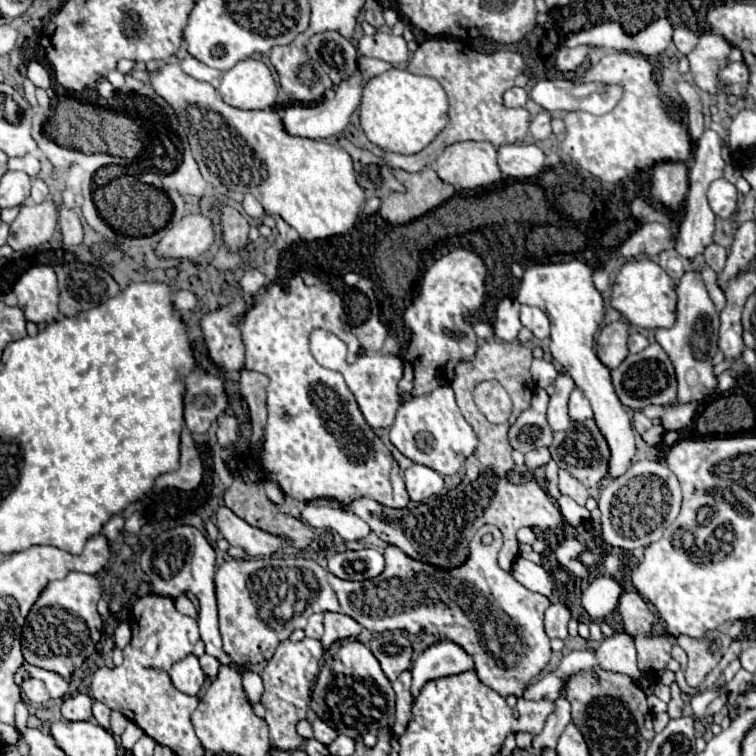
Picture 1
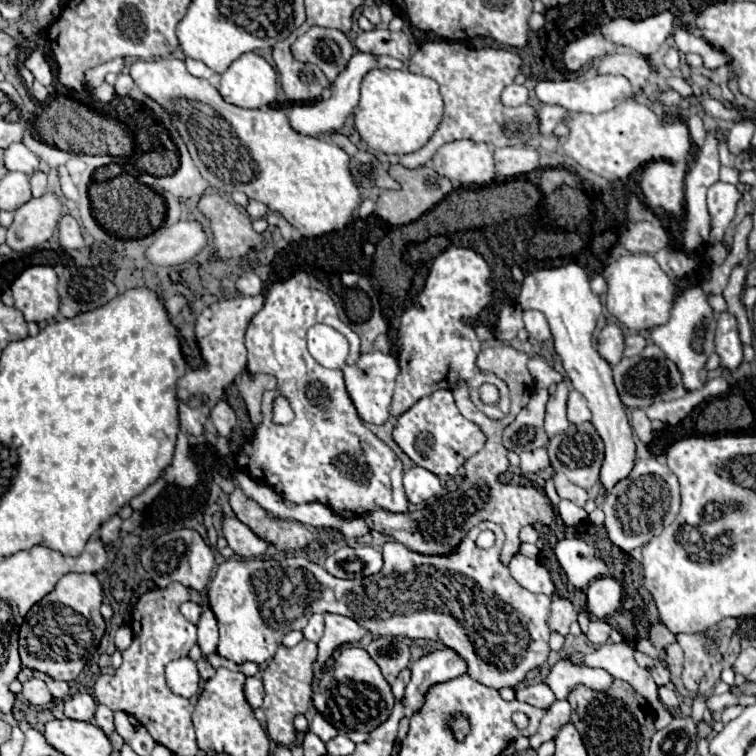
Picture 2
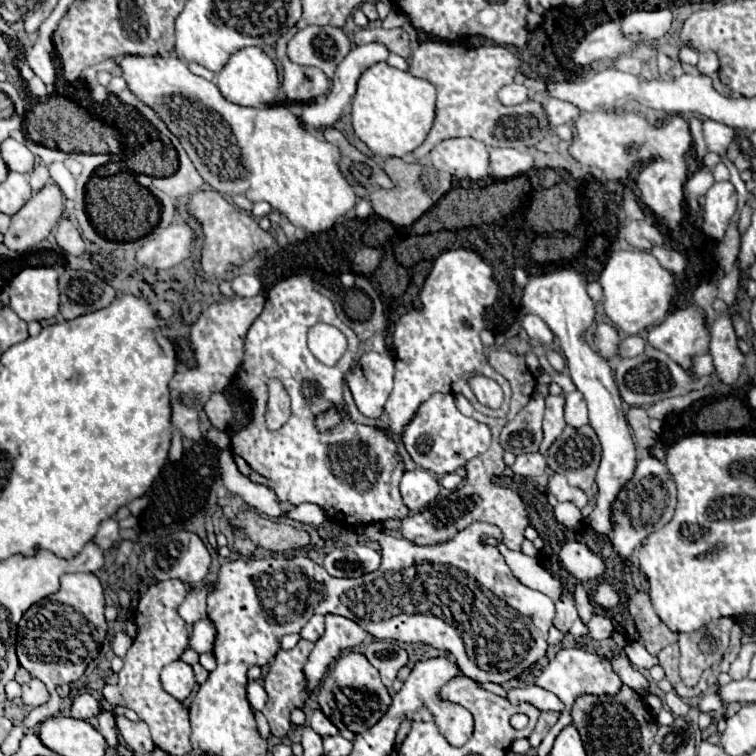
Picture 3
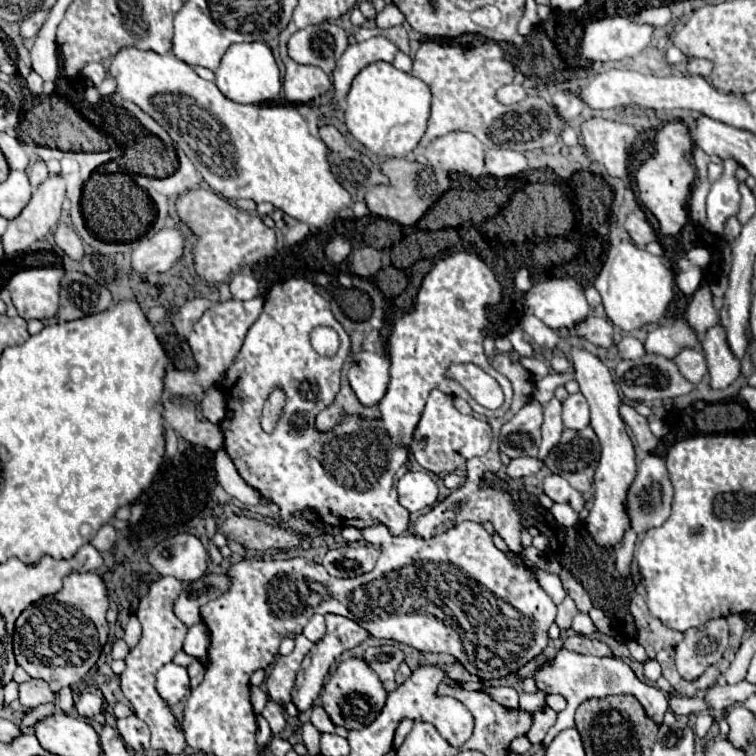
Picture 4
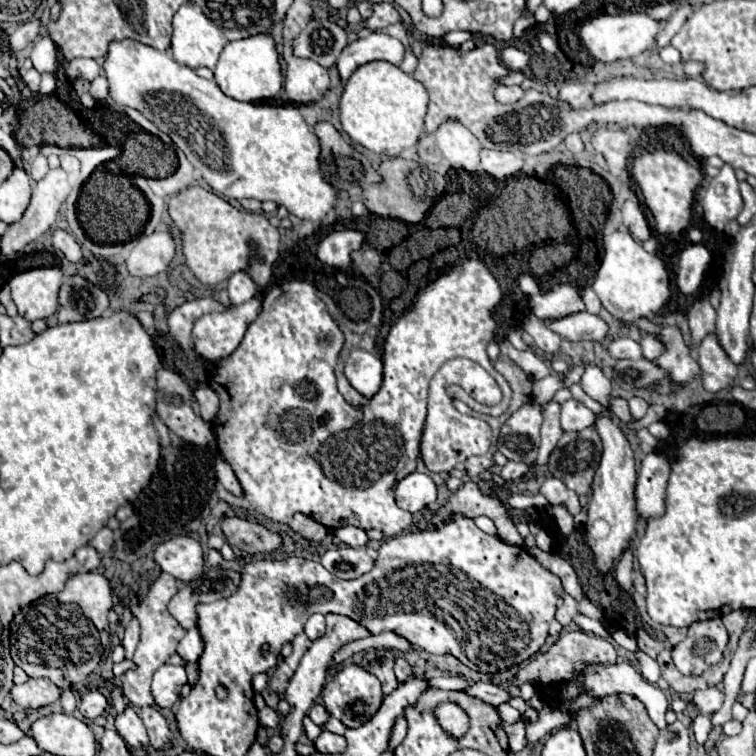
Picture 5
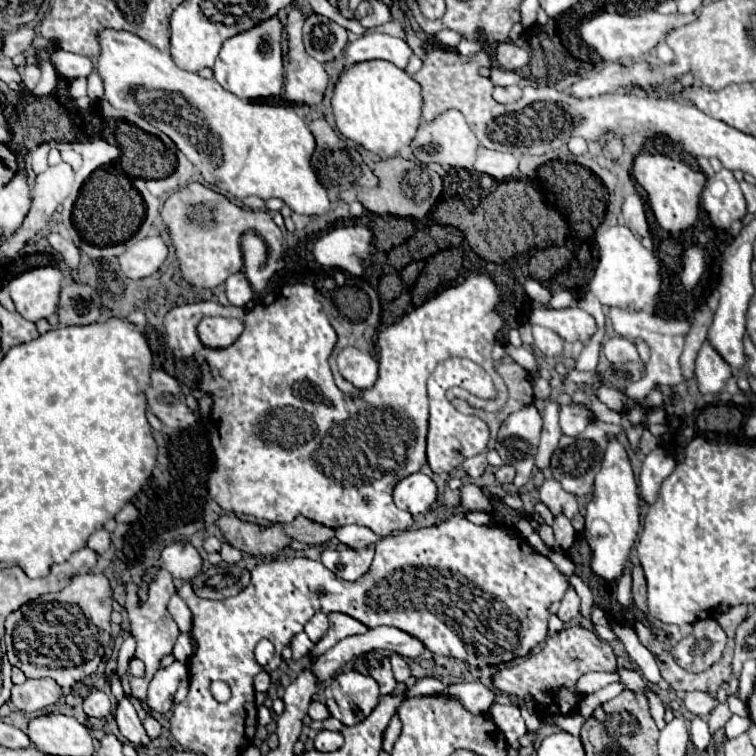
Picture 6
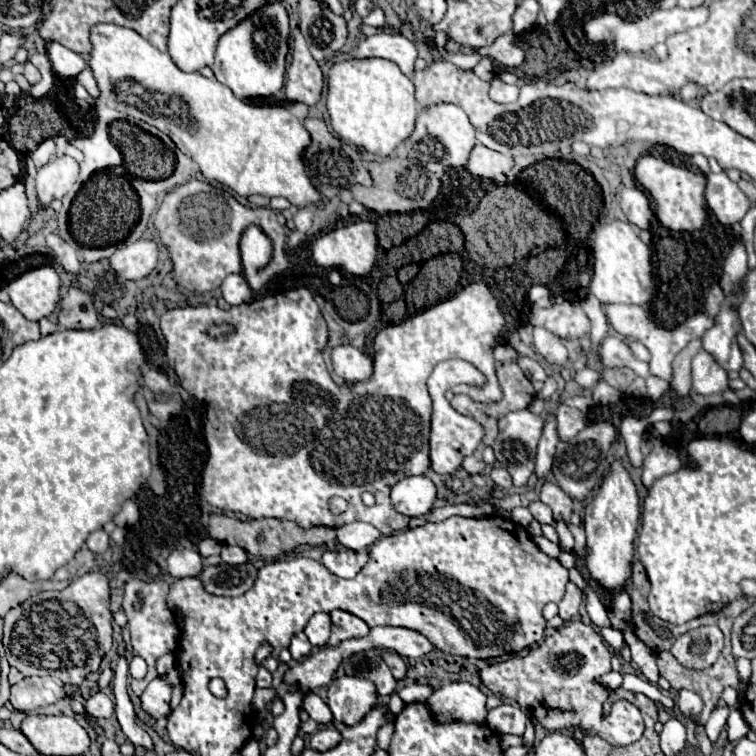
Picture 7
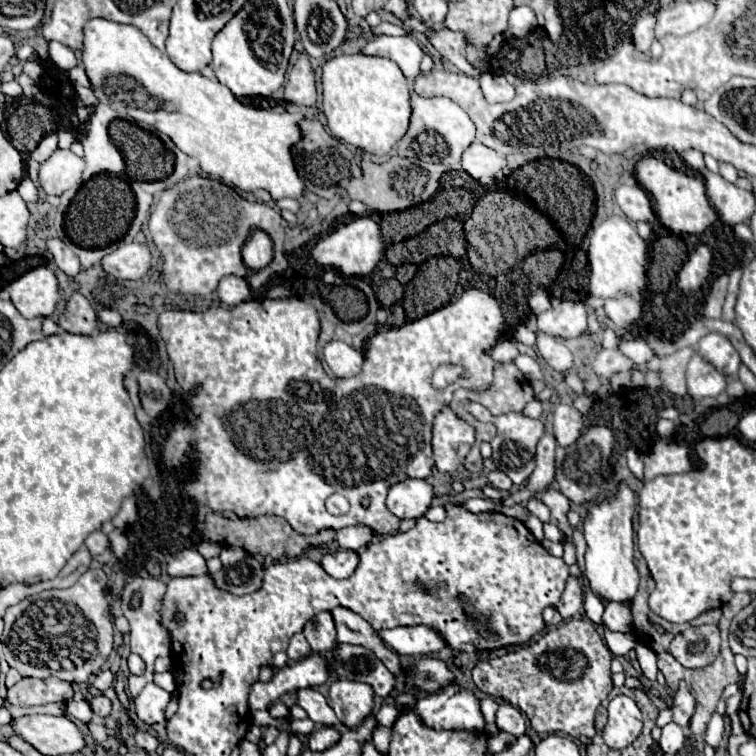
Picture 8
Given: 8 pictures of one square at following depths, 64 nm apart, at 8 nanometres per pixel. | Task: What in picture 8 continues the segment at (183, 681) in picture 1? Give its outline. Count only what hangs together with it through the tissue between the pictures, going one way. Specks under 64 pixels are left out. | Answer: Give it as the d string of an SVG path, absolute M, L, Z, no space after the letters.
M150 682L150 684L146 684L146 688L134 700L136 716L146 724L162 722L168 702L170 702L170 694L164 688Z

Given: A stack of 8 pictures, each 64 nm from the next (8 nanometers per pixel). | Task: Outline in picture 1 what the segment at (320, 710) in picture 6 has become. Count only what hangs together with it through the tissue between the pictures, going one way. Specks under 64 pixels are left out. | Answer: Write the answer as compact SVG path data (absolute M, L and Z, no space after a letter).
M318 718L312 722L312 726L314 726L314 738L316 738L318 742L322 742L324 746L328 746L328 744L338 736L336 730L332 730L328 724L324 724L324 722L318 720Z

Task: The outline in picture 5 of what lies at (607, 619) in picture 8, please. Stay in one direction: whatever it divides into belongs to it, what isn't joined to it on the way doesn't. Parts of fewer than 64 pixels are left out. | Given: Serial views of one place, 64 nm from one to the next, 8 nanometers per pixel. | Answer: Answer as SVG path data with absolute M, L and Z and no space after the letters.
M626 548L616 560L616 580L626 592L632 588L632 548Z

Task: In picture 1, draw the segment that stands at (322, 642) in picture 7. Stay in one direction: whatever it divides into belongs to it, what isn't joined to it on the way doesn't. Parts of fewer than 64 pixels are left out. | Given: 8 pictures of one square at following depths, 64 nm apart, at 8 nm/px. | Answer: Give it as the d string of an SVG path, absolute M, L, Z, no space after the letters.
M312 614L308 618L308 626L304 628L304 632L306 632L306 636L320 640L322 638L322 614Z

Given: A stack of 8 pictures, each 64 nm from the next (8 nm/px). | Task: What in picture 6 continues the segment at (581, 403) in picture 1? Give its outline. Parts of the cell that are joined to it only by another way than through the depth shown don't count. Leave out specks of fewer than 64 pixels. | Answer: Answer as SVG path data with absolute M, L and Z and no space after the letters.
M578 404L560 406L560 428L566 436L580 434L592 422L592 418L594 418L592 412L584 406Z

